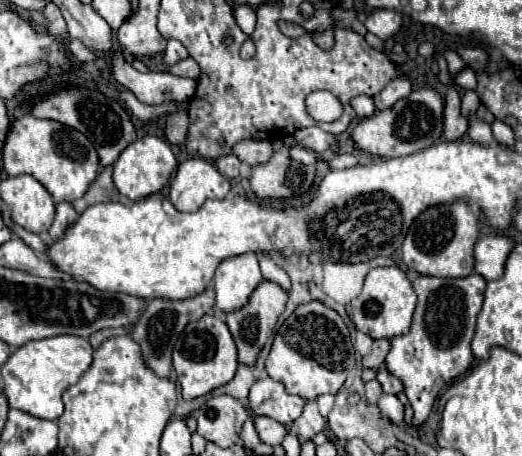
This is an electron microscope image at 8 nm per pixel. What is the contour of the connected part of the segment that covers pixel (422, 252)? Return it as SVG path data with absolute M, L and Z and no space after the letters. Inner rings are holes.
M457 199L453 203L441 203L427 207L409 227L403 241L403 263L421 275L435 277L467 277L475 271L473 247L479 239L479 217L475 209Z

